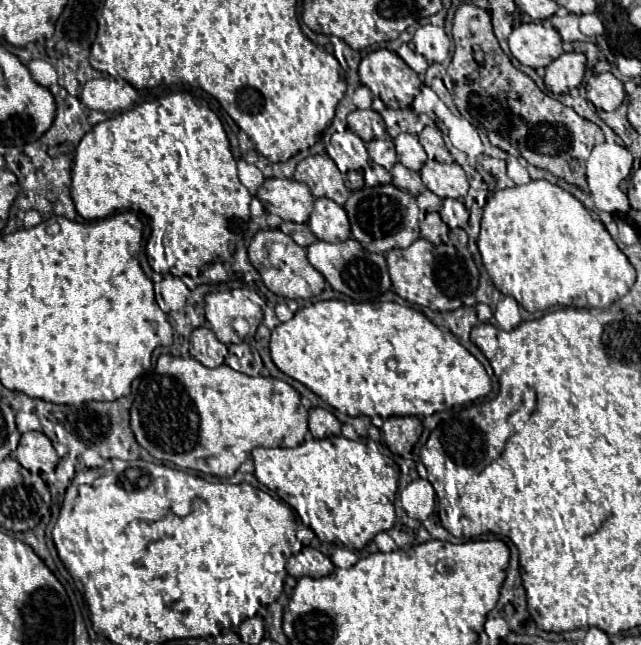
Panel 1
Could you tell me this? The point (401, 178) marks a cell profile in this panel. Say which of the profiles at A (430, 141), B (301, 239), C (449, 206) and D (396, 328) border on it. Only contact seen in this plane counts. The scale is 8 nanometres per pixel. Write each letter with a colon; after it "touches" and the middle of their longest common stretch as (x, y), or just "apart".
A: apart
B: apart
C: apart
D: apart

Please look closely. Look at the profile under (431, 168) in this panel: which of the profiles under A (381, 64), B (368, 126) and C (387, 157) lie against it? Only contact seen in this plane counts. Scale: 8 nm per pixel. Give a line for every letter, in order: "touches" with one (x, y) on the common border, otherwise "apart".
A: apart
B: apart
C: apart

